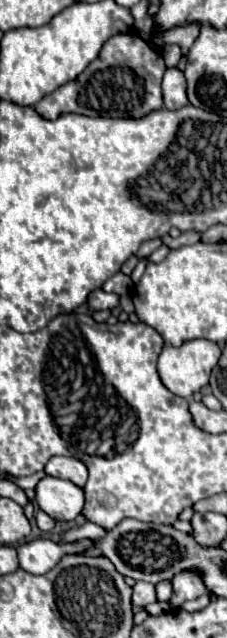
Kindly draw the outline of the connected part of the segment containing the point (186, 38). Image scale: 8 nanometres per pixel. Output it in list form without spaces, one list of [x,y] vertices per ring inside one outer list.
[[[193,23],[193,25],[187,25],[187,27],[175,27],[171,31],[157,31],[155,29],[155,35],[161,37],[165,41],[165,45],[171,45],[171,43],[177,43],[181,47],[182,55],[187,56],[193,41],[197,39],[199,35],[199,25]]]

